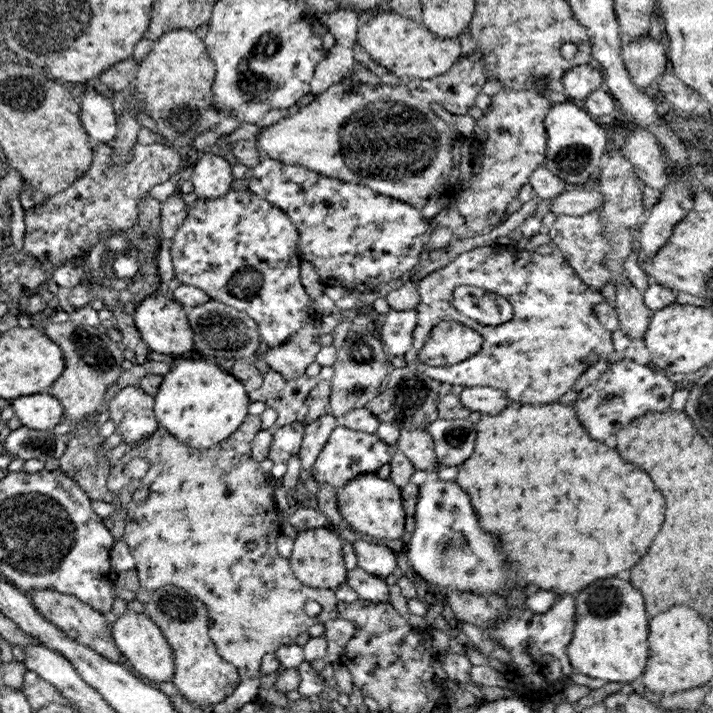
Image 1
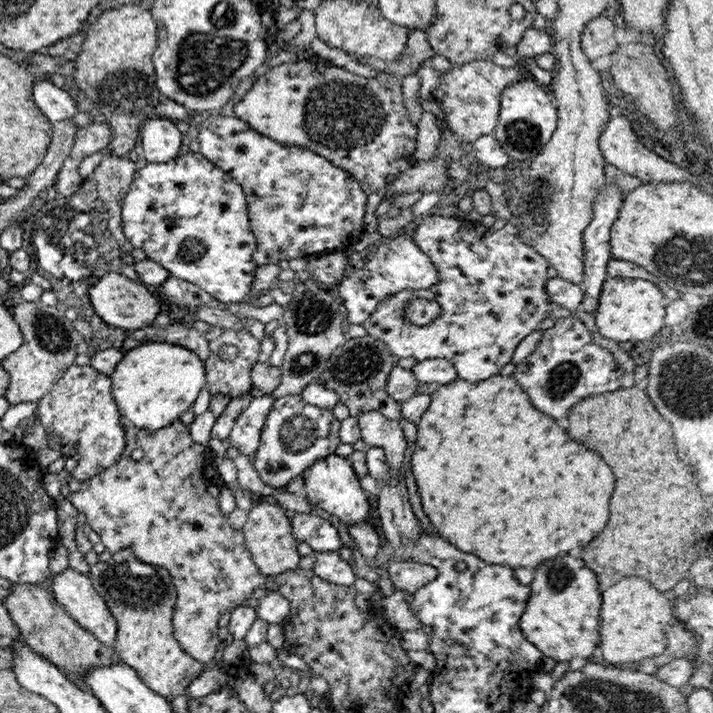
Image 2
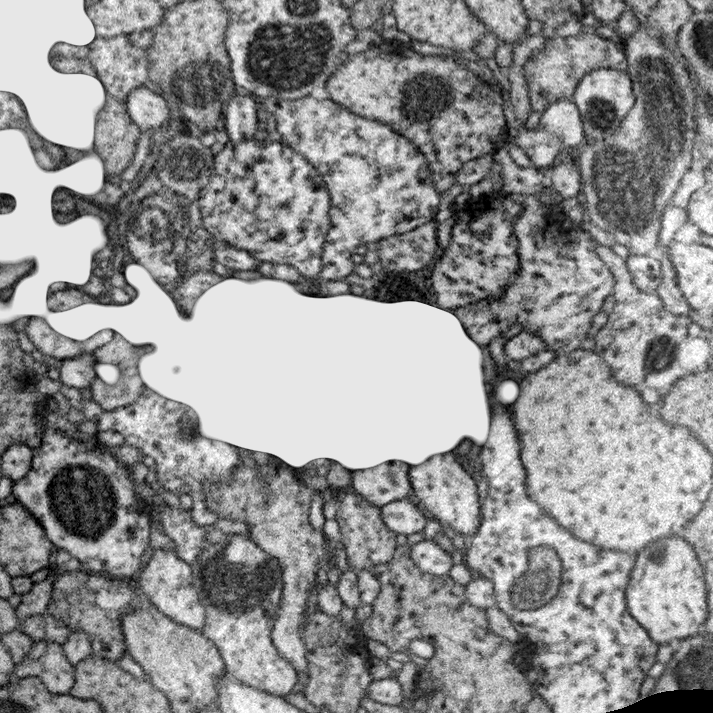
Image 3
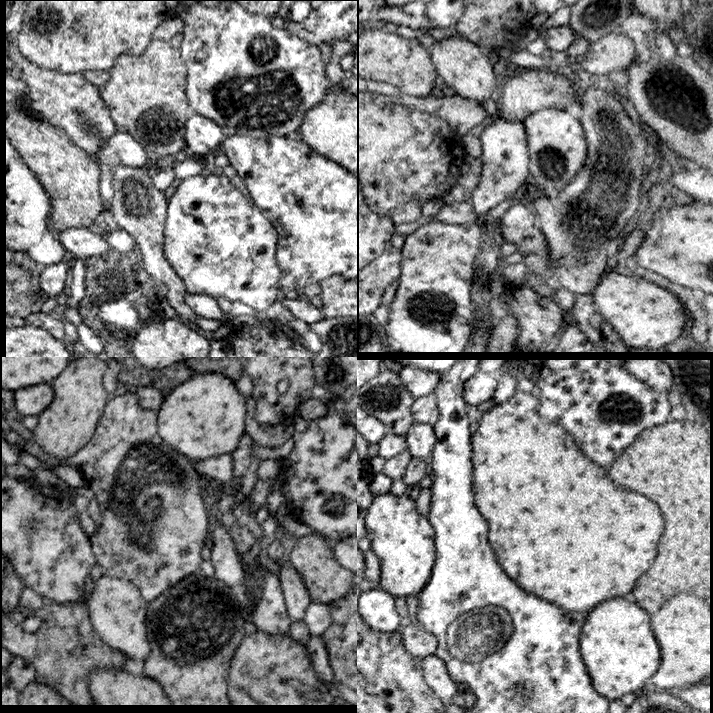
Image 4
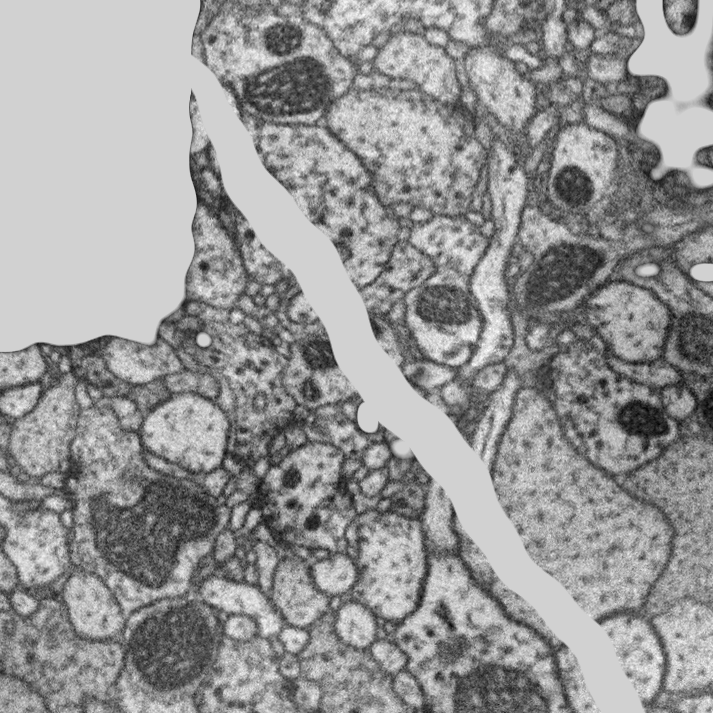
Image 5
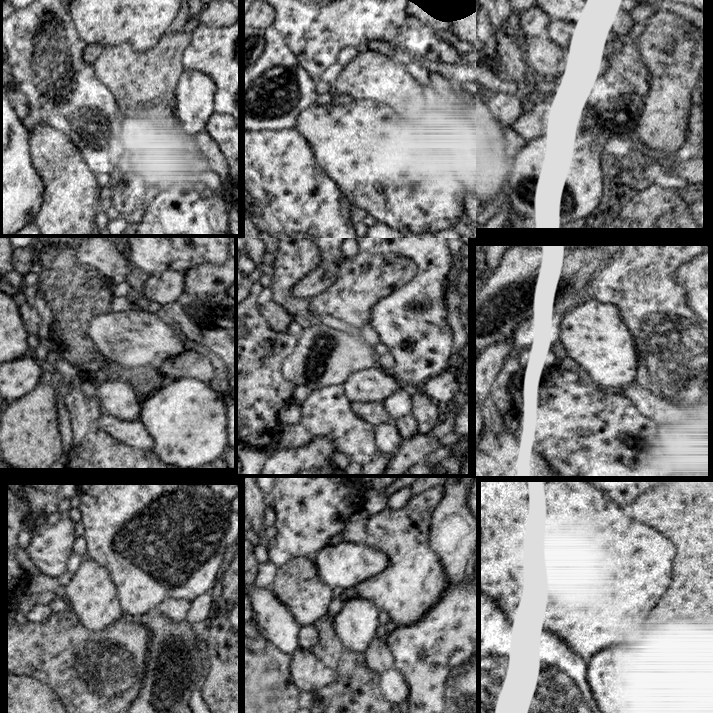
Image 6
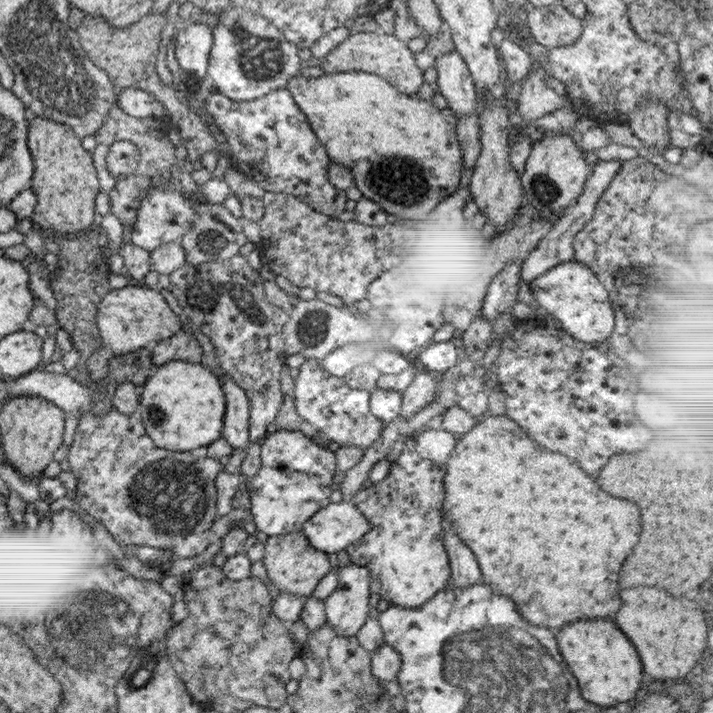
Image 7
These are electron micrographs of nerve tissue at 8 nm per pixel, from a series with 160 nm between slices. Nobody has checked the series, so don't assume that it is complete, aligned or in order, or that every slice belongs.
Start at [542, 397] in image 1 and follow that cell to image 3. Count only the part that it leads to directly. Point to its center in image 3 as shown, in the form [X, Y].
[562, 283]

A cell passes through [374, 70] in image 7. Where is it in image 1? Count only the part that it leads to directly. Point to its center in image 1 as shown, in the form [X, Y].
[404, 47]

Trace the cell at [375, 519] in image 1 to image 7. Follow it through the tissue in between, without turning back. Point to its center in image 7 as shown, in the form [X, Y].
[405, 549]

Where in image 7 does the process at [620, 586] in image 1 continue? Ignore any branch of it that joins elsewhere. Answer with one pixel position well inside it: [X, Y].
[600, 658]

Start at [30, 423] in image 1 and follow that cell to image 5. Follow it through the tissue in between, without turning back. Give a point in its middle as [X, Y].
[14, 403]

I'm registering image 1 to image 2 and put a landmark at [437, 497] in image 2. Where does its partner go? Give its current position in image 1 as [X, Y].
[481, 526]

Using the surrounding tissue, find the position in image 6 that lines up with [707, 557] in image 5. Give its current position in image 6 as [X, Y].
[706, 576]

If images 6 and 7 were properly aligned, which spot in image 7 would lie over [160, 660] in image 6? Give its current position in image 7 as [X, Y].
[146, 618]

